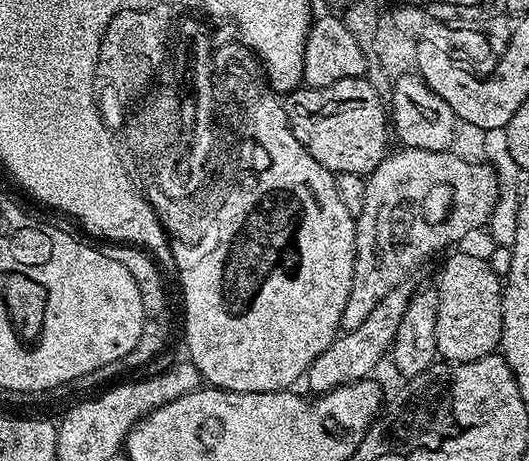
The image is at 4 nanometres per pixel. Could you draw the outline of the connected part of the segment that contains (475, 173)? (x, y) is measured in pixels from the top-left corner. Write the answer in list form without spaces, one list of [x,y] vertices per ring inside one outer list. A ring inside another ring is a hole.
[[[398,149],[398,152],[387,154],[386,158],[380,161],[380,165],[366,179],[366,192],[364,193],[364,209],[356,216],[356,226],[354,228],[354,236],[356,237],[356,249],[354,250],[354,276],[352,277],[352,293],[348,293],[348,305],[344,305],[344,317],[340,317],[340,328],[342,331],[351,331],[357,329],[360,325],[364,325],[364,320],[368,317],[368,313],[372,313],[372,309],[376,309],[376,305],[382,298],[388,297],[388,293],[392,293],[392,289],[399,287],[401,283],[407,282],[411,278],[410,271],[414,271],[421,265],[422,261],[434,255],[437,251],[442,251],[445,247],[450,247],[453,243],[458,243],[465,237],[469,231],[474,231],[477,227],[485,228],[490,221],[490,214],[498,200],[498,174],[494,172],[493,167],[485,161],[477,161],[478,163],[469,163],[466,159],[454,155],[450,151],[425,151],[424,149]]]

